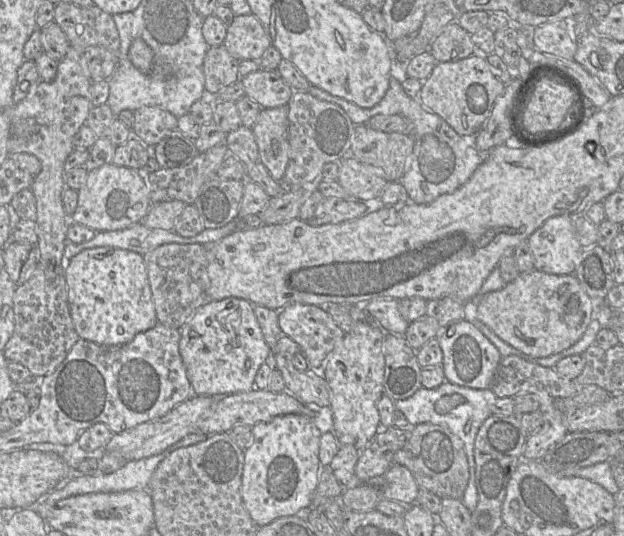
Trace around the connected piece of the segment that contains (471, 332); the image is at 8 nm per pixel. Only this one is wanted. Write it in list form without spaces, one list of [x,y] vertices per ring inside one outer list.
[[[459,320],[443,327],[438,335],[443,352],[443,370],[447,381],[472,389],[491,388],[501,354],[495,345],[471,322]]]

